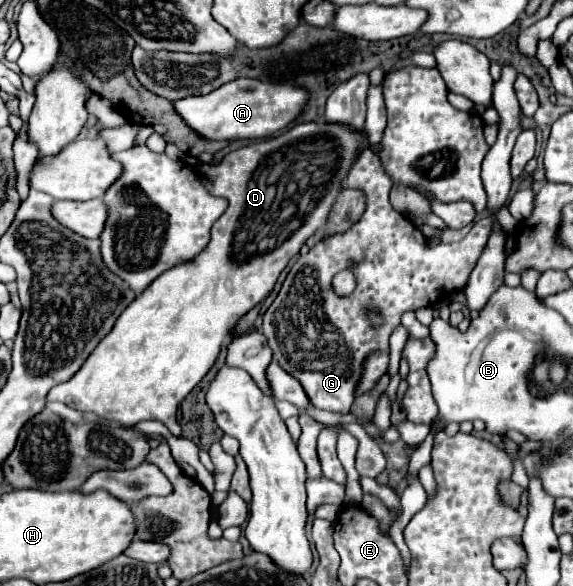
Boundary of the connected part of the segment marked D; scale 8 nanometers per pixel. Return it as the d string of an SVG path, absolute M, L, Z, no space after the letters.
M307 121L277 137L235 149L215 165L201 163L197 171L201 173L205 189L211 195L229 201L227 211L211 227L211 241L197 257L161 273L159 279L139 293L139 297L135 297L119 315L115 329L83 363L83 369L69 381L55 385L47 393L46 401L61 401L73 409L91 411L99 417L117 421L123 427L131 427L143 419L157 419L165 423L175 437L183 437L175 419L179 403L213 367L221 343L231 335L243 315L273 291L275 281L287 263L319 227L327 225L343 189L343 181L357 161L363 143L369 143L365 131L349 129L349 125L343 123Z

